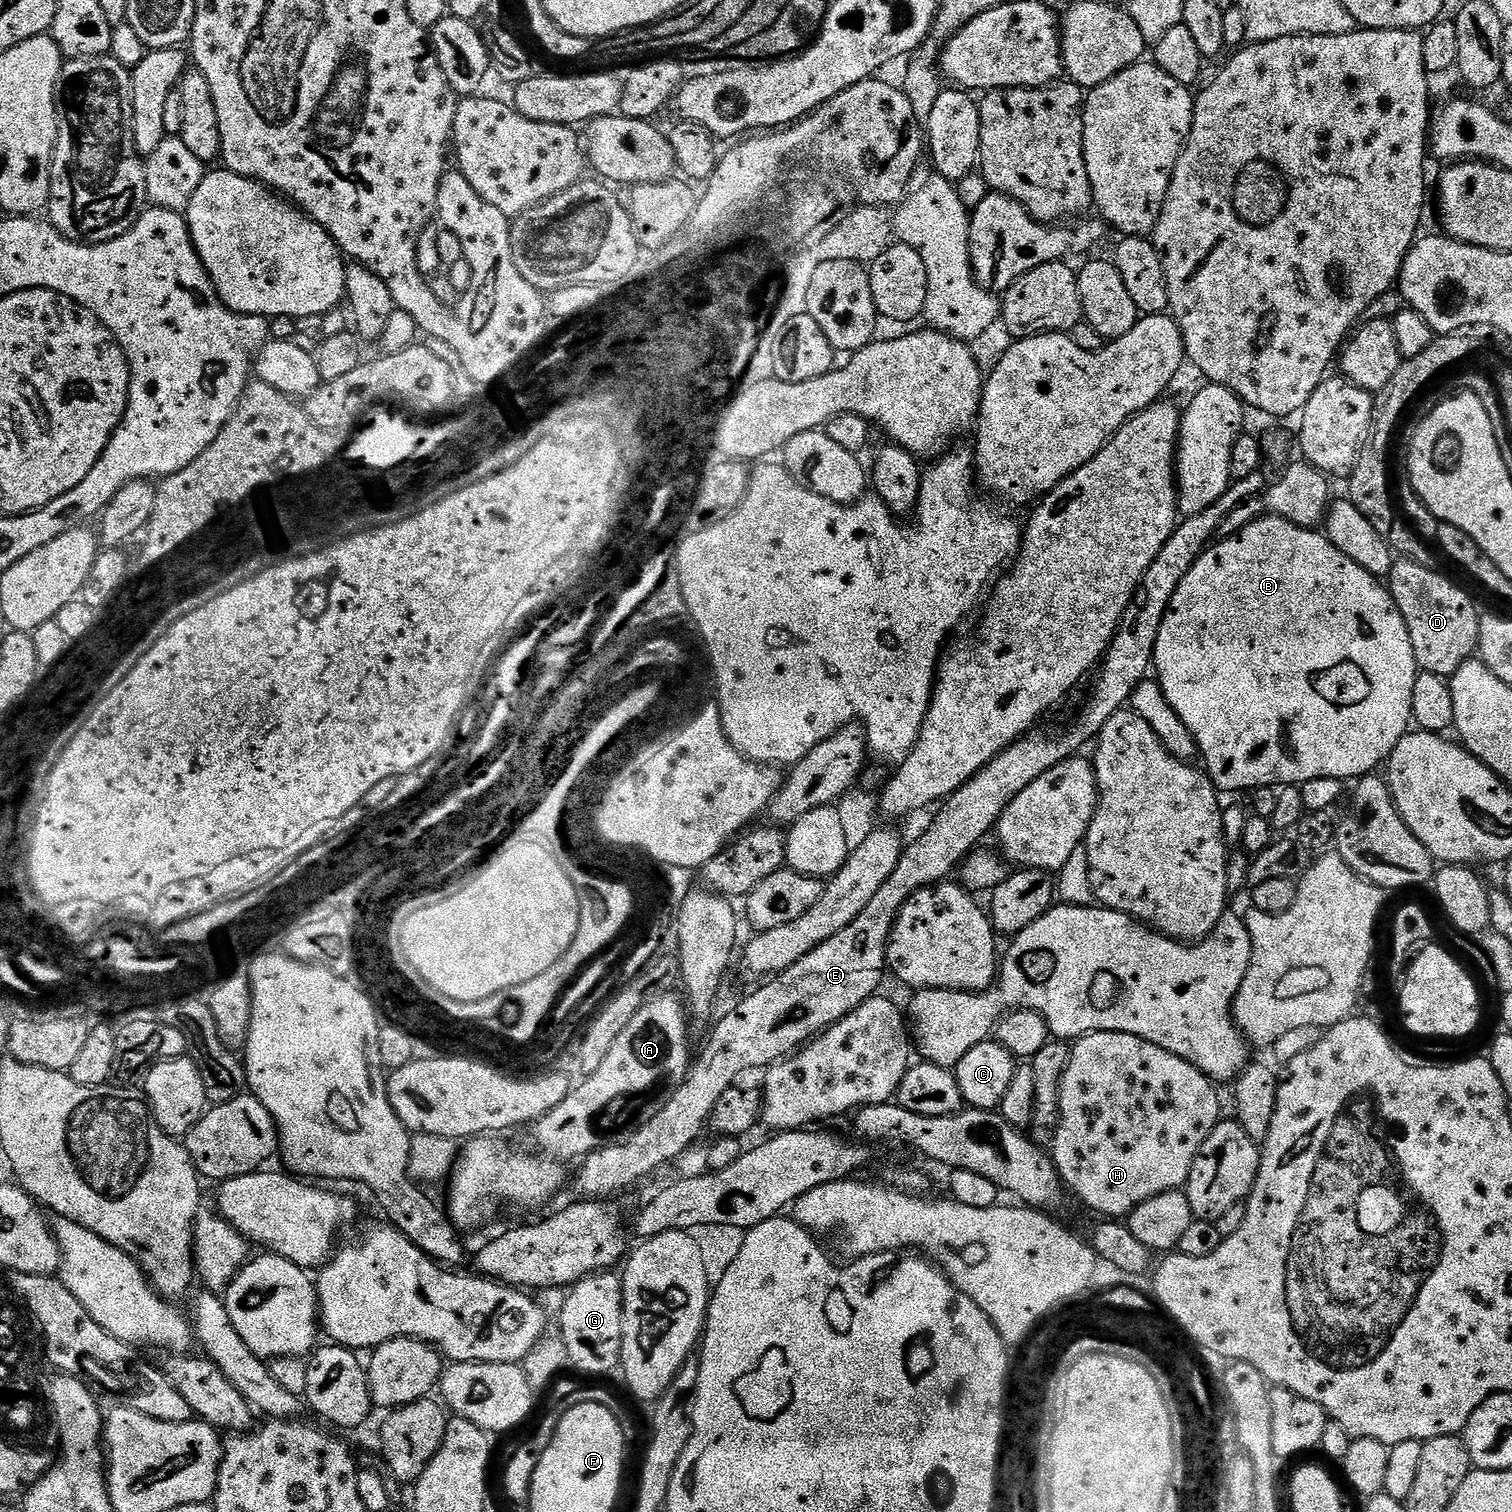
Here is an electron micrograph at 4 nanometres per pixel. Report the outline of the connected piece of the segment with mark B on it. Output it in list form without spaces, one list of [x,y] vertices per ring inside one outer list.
[[[1271,514],[1257,516],[1254,522],[1238,530],[1238,534],[1217,539],[1204,549],[1194,566],[1190,566],[1186,578],[1178,582],[1174,598],[1170,598],[1166,618],[1162,618],[1152,663],[1155,679],[1162,694],[1166,694],[1166,702],[1170,702],[1170,706],[1174,706],[1174,714],[1186,722],[1186,730],[1190,730],[1194,738],[1199,759],[1204,759],[1203,767],[1208,773],[1208,779],[1221,793],[1240,792],[1243,788],[1255,790],[1302,785],[1314,778],[1355,781],[1375,773],[1376,767],[1379,764],[1381,767],[1387,761],[1394,746],[1398,746],[1413,723],[1412,695],[1418,671],[1414,646],[1410,646],[1410,630],[1406,630],[1406,622],[1387,587],[1365,568],[1358,566],[1358,562],[1346,558],[1346,554],[1331,544],[1323,531],[1300,528],[1294,522],[1286,522]]]

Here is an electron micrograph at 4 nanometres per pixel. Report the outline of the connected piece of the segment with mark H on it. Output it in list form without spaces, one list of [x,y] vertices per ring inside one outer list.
[[[1089,1032],[1071,1045],[1070,1062],[1066,1066],[1066,1074],[1062,1078],[1060,1091],[1060,1125],[1050,1145],[1050,1155],[1056,1164],[1063,1187],[1068,1188],[1088,1208],[1093,1208],[1100,1218],[1127,1218],[1142,1202],[1154,1198],[1163,1192],[1175,1192],[1183,1189],[1188,1183],[1190,1166],[1194,1166],[1194,1158],[1198,1150],[1202,1150],[1202,1142],[1210,1138],[1210,1130],[1219,1124],[1220,1093],[1217,1085],[1209,1080],[1202,1070],[1195,1068],[1190,1062],[1178,1058],[1178,1054],[1170,1054],[1162,1050],[1162,1046],[1154,1046],[1154,1042],[1146,1042],[1134,1034],[1125,1032]]]

